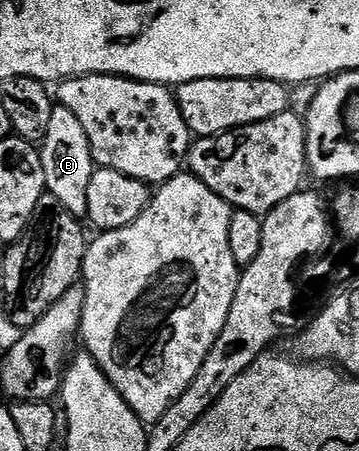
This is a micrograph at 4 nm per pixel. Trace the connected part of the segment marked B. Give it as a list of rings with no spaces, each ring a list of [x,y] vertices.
[[[56,105],[53,117],[49,119],[49,132],[43,138],[39,155],[45,168],[47,193],[56,198],[60,206],[65,207],[70,214],[86,215],[89,180],[93,180],[93,172],[97,167],[93,160],[89,136],[85,136],[85,128],[81,128],[77,116],[73,116],[69,108]]]

